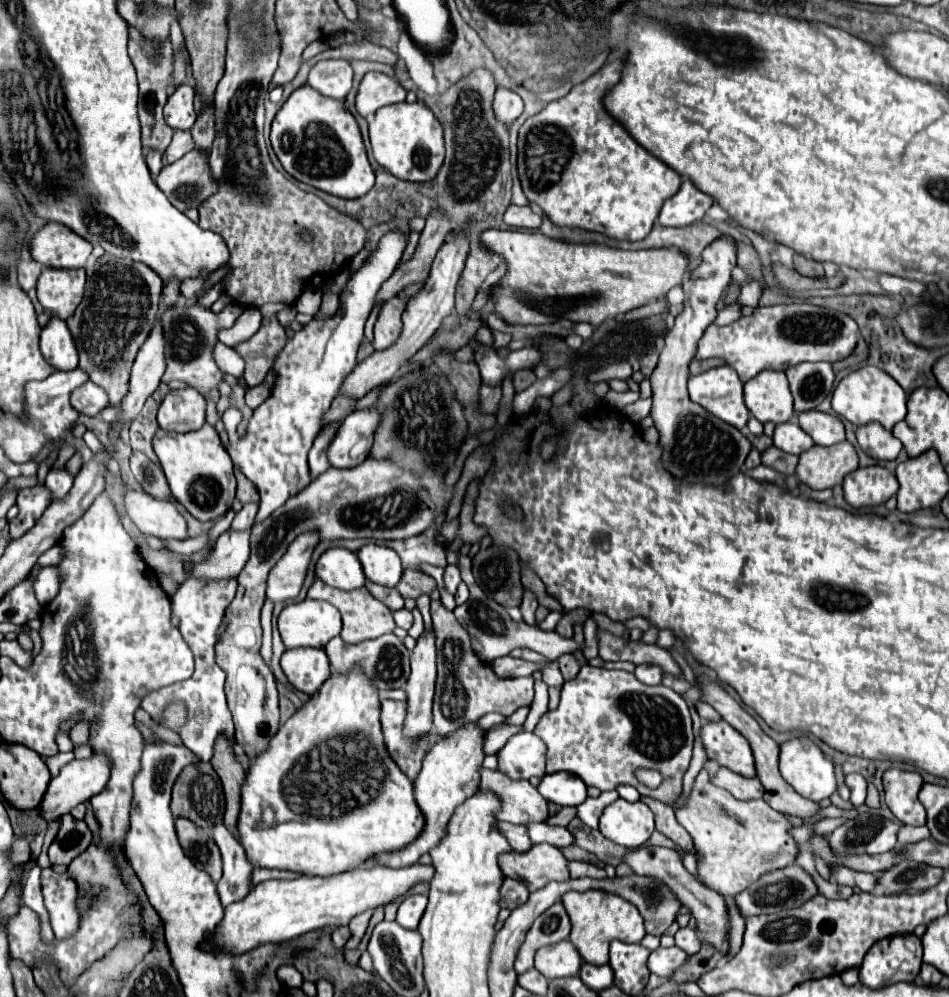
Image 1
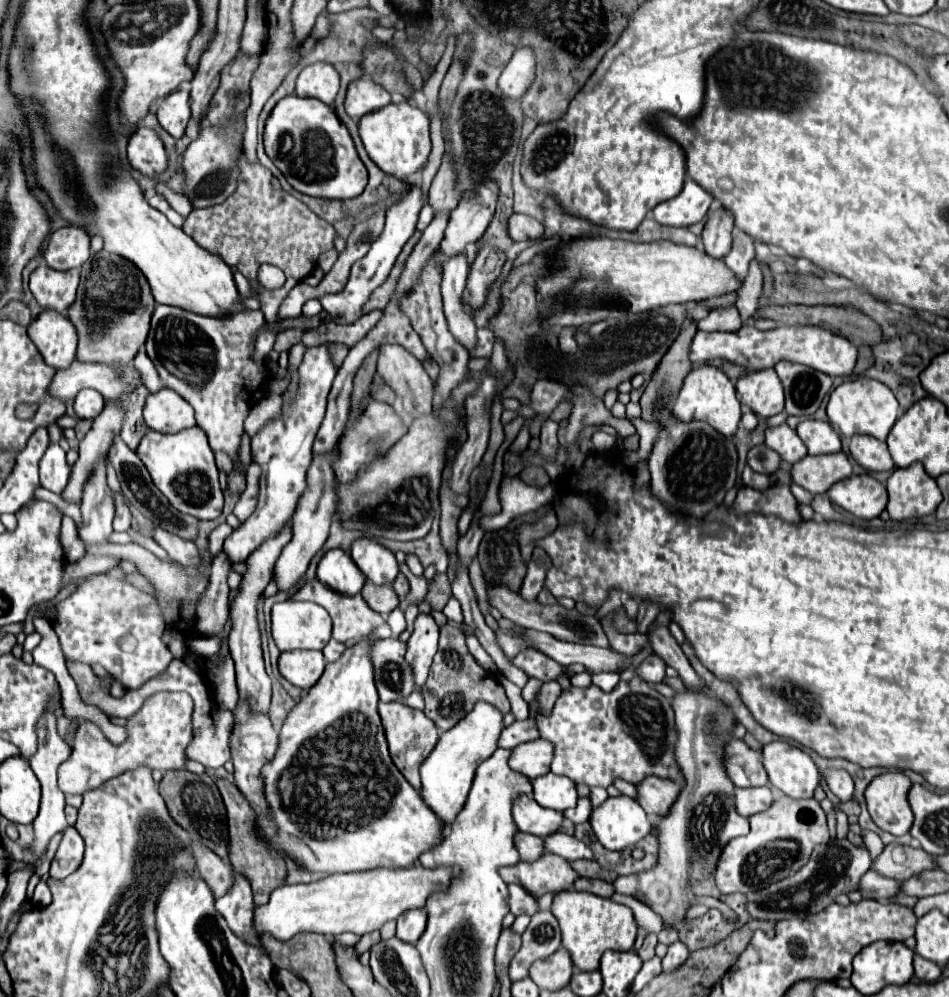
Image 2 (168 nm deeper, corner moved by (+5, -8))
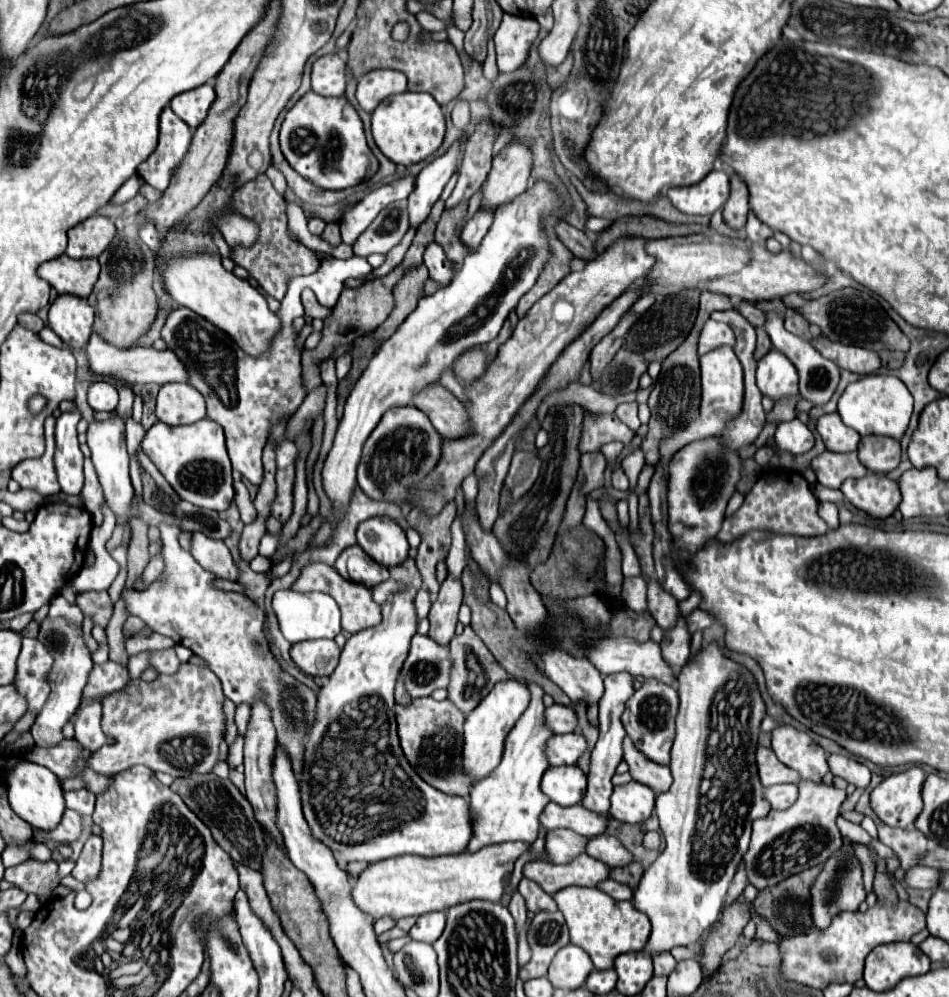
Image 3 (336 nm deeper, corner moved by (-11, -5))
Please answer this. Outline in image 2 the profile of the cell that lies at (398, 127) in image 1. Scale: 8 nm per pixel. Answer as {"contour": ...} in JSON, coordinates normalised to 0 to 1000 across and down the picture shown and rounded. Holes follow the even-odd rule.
{"contour":[[[430,100],[421,104],[409,104],[396,112],[390,112],[379,118],[377,122],[379,138],[384,142],[384,148],[390,156],[390,160],[405,171],[407,175],[413,175],[417,179],[426,179],[430,175],[440,173],[453,154],[453,120],[451,114],[432,104]]]}

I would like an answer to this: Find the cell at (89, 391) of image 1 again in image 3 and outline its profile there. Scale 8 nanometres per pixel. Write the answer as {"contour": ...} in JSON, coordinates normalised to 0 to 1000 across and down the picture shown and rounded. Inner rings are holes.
{"contour":[[[101,382],[93,390],[93,406],[99,412],[120,412],[124,406],[124,392],[114,382]]]}

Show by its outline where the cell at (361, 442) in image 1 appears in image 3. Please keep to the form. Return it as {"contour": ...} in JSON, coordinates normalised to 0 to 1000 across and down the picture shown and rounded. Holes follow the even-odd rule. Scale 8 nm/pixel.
{"contour":[[[430,406],[409,410],[384,446],[377,466],[379,490],[396,503],[426,503],[426,498],[430,498],[430,490],[459,466],[464,458],[464,444],[466,438],[443,410]]]}

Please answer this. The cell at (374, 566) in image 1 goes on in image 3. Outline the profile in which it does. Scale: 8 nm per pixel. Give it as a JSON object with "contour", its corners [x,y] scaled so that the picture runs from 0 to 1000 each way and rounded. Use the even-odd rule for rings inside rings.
{"contour":[[[394,519],[377,529],[377,547],[400,567],[415,569],[430,561],[430,543],[421,527],[409,519]]]}

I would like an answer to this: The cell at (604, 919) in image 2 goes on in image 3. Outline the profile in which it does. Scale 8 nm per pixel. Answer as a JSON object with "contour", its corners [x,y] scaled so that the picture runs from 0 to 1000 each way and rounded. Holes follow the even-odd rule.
{"contour":[[[596,890],[584,898],[588,912],[594,916],[601,930],[601,944],[613,950],[628,972],[647,972],[647,962],[653,956],[677,954],[685,938],[685,922],[674,916],[666,904],[649,904],[628,890]]]}

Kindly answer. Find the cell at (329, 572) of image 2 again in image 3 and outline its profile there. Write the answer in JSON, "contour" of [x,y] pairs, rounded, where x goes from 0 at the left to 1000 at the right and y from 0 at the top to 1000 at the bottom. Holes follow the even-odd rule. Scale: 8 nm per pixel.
{"contour":[[[377,547],[362,551],[360,557],[354,561],[352,569],[362,581],[386,587],[386,589],[394,589],[411,579],[409,571],[392,563],[392,559],[388,559],[384,551],[379,551]]]}

